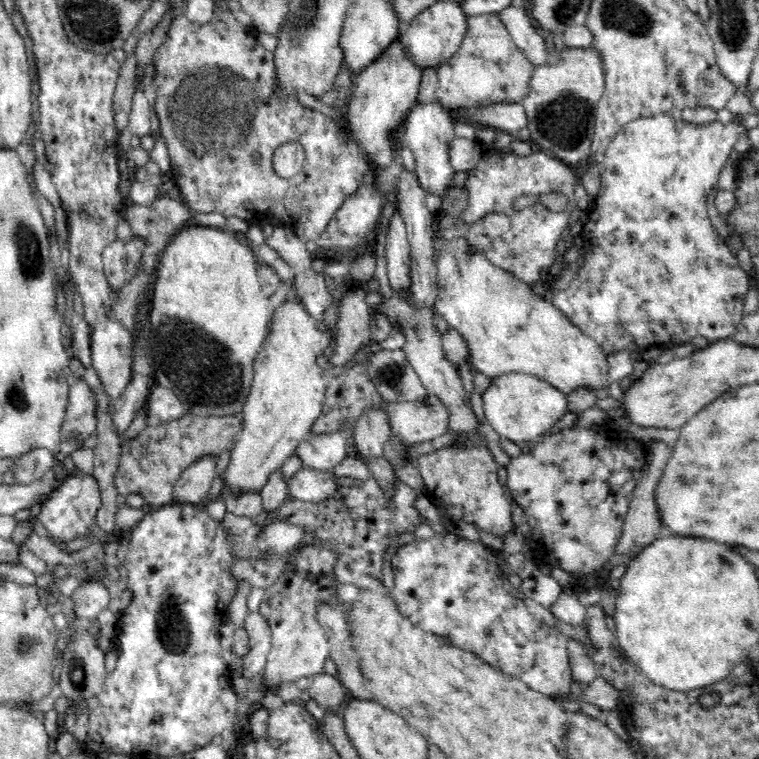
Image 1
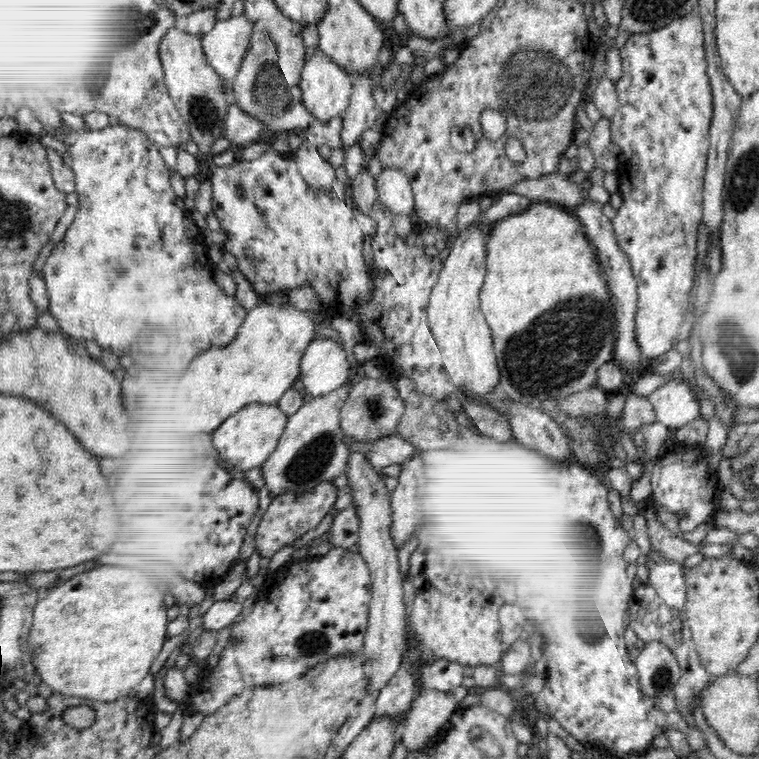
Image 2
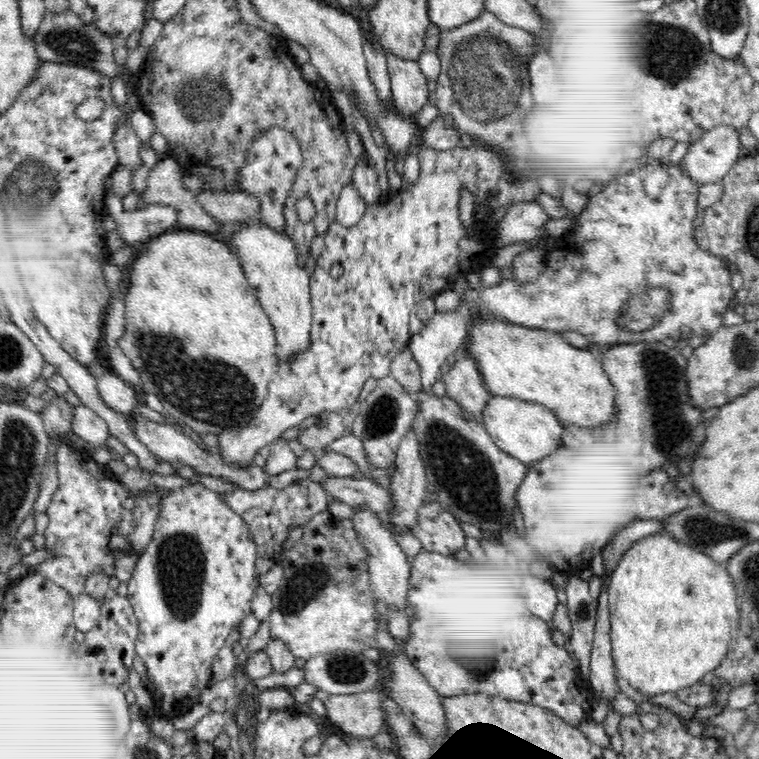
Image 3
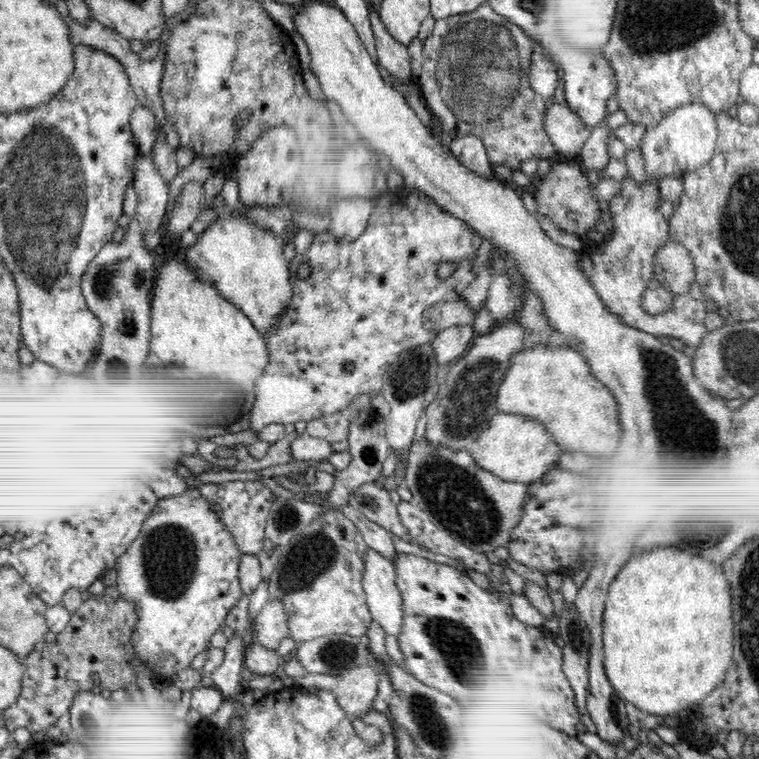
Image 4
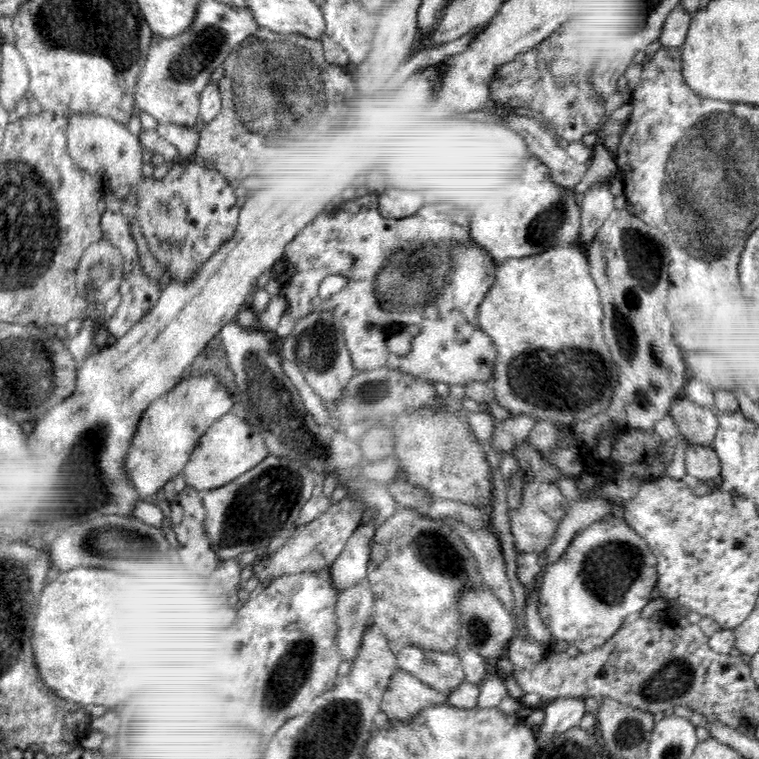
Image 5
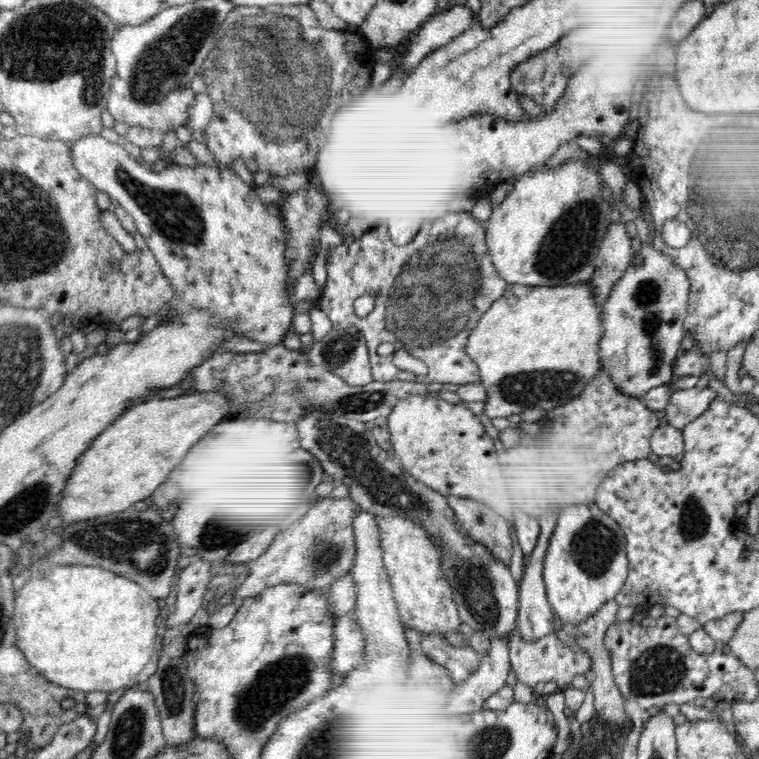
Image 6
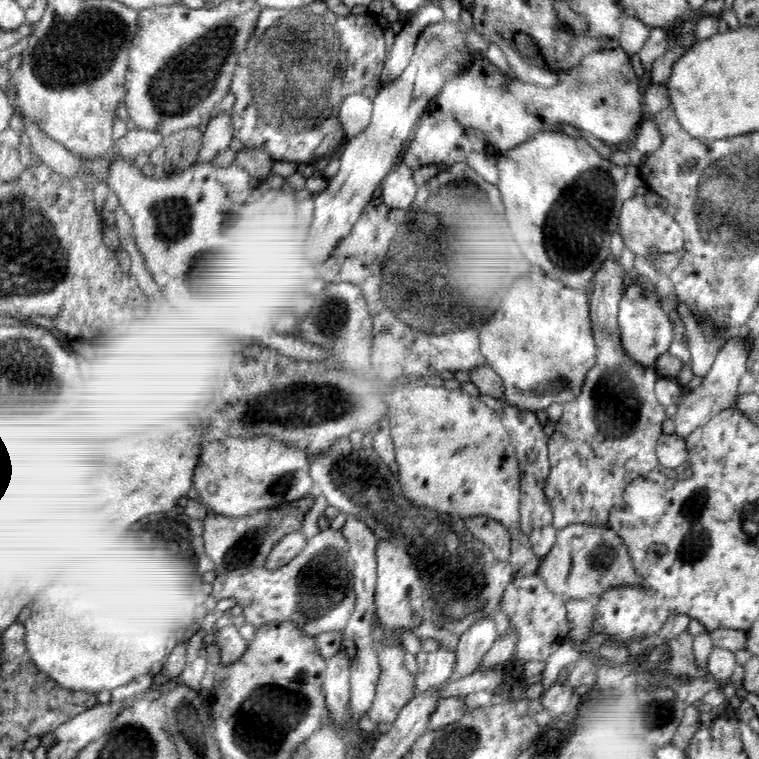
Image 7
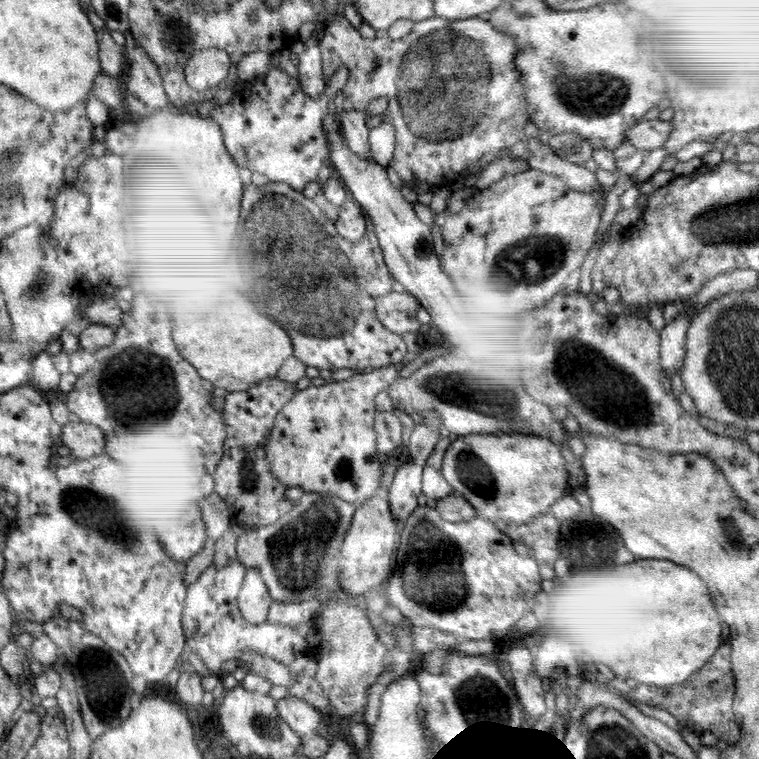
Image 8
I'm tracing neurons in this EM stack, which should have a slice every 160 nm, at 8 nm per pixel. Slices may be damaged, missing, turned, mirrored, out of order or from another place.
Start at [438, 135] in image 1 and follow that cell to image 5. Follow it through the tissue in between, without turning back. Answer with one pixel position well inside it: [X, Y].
[396, 31]

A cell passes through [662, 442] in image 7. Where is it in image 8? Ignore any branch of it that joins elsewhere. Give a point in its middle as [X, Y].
[84, 440]

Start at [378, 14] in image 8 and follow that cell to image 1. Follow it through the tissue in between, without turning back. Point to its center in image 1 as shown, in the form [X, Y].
[384, 92]

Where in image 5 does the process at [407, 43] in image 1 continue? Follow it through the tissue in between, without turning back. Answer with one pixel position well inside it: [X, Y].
[278, 4]

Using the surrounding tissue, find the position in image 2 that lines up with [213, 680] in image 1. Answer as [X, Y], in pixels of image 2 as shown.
[550, 681]

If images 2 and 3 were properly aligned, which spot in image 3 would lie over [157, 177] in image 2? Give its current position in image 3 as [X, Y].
[622, 184]

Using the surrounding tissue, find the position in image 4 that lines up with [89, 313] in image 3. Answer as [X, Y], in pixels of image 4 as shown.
[104, 342]

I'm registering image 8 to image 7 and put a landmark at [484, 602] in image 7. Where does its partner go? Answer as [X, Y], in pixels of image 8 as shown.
[266, 586]

